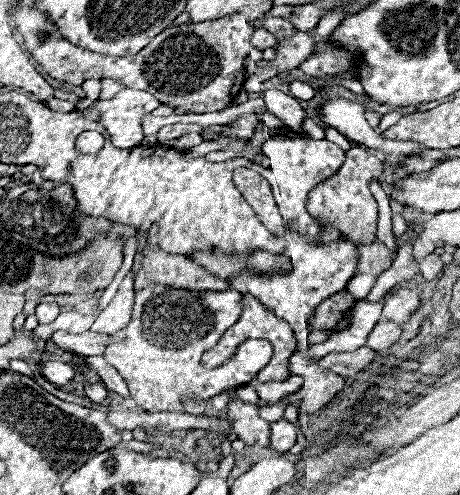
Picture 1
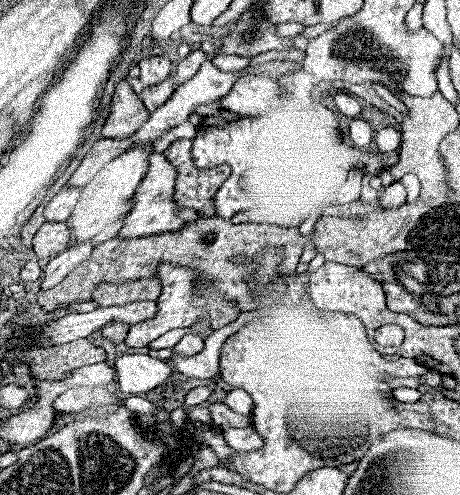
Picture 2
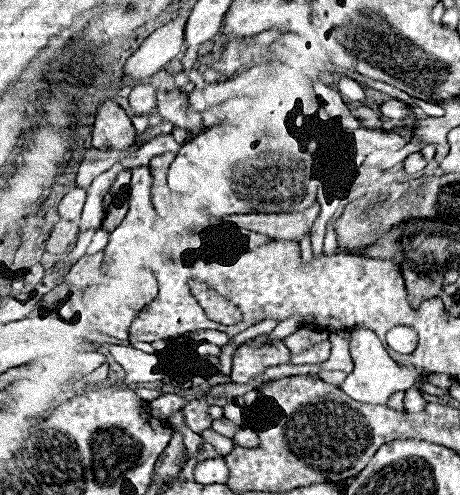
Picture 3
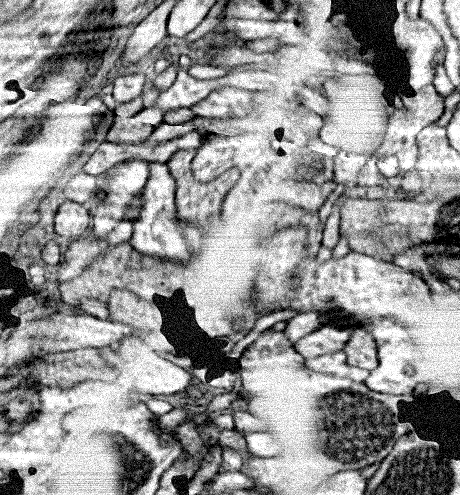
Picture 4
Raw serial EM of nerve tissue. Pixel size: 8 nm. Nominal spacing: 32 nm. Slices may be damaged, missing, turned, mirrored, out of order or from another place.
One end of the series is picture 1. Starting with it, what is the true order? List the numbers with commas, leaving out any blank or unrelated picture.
1, 3, 4, 2

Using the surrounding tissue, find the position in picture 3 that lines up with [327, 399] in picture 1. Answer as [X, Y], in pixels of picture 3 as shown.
[98, 118]

